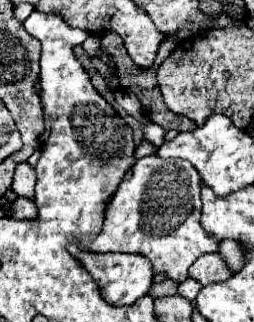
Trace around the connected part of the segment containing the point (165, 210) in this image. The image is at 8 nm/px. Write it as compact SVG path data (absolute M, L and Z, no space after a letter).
M158 154L140 158L132 168L130 178L120 184L118 192L110 200L110 204L106 208L104 228L102 228L100 236L90 244L88 250L144 254L152 262L154 272L166 272L168 278L174 282L186 280L188 268L192 266L192 262L198 256L218 250L218 242L214 242L214 238L206 238L206 232L200 226L200 208L202 208L200 190L202 190L202 186L200 186L198 172L194 170L194 166L190 166L190 162L162 160Z

